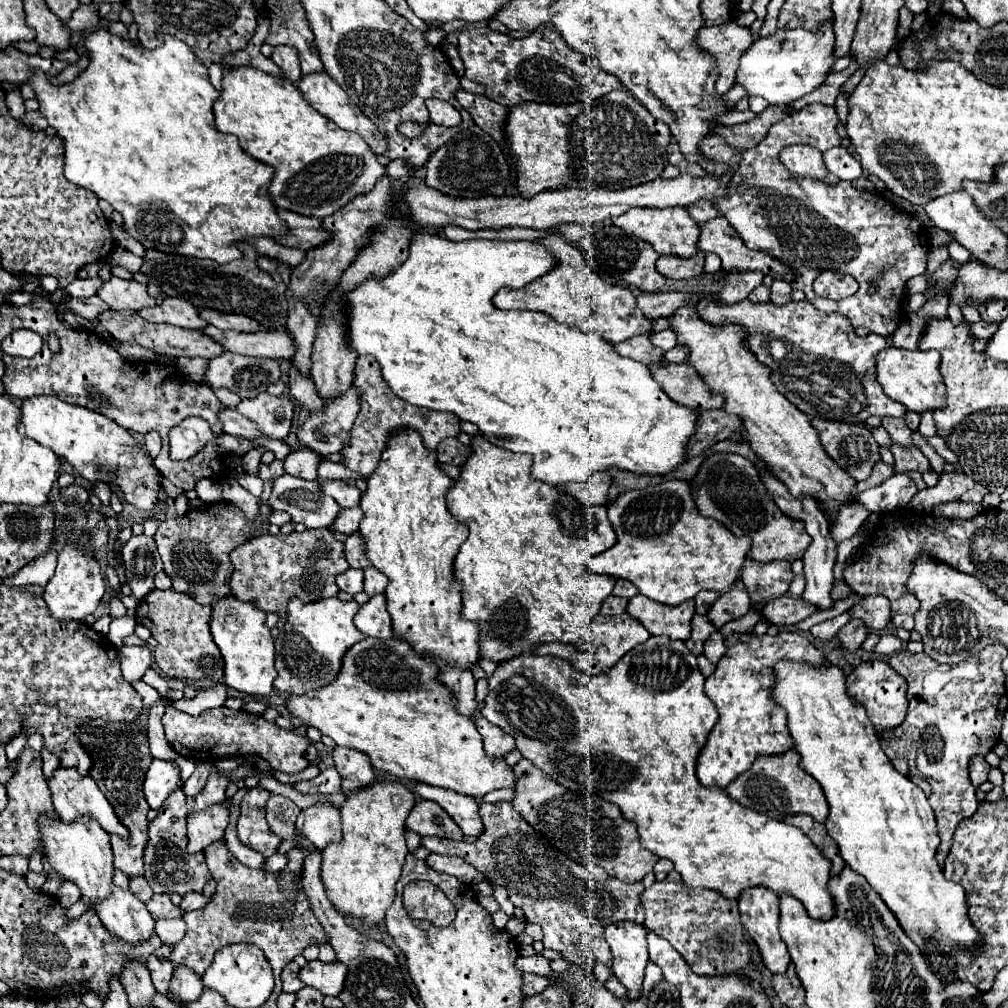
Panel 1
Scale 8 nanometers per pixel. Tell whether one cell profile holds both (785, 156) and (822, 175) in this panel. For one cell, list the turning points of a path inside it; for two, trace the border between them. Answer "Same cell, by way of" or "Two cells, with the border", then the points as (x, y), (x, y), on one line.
Same cell, by way of (796, 156)

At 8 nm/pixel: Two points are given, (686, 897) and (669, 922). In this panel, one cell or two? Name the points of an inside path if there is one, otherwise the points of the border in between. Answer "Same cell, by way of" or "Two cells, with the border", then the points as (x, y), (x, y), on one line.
Same cell, by way of (680, 913)

